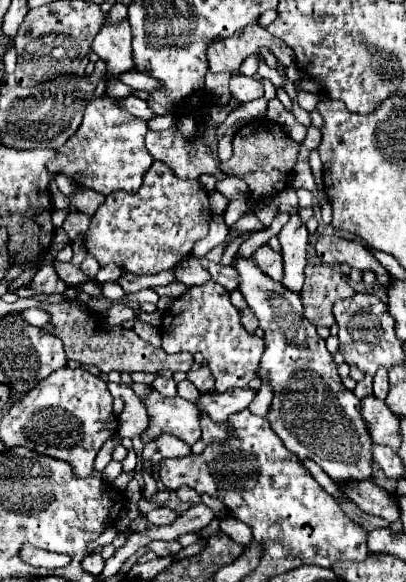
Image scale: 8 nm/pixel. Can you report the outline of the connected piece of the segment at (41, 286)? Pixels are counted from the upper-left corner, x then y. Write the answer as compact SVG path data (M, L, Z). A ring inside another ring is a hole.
M53 263L43 265L35 277L31 279L31 285L27 285L27 289L17 289L19 297L35 297L35 295L55 295L55 293L63 293L67 289L67 285L57 277Z

